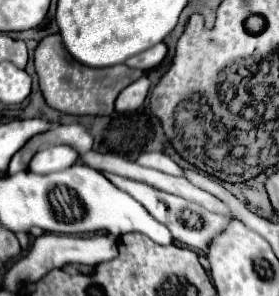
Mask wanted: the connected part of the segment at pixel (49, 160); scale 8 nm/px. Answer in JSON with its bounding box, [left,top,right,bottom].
[28,145,78,173]

